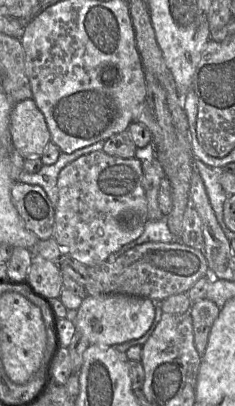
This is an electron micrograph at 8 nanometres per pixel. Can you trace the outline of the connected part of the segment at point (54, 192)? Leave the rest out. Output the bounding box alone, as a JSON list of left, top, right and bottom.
[19,141,105,209]

